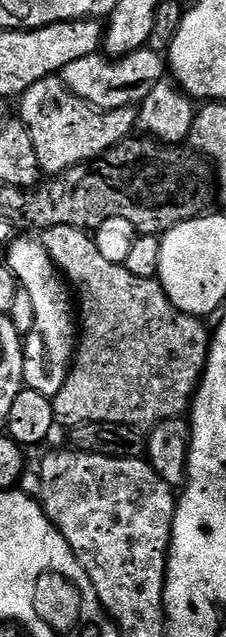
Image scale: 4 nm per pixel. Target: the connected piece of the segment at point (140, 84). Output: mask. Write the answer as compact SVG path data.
M140 48L134 54L126 54L121 60L111 59L103 54L90 58L78 58L78 62L70 62L58 74L64 84L82 102L102 112L118 110L119 108L136 108L166 78L166 60L163 55L154 50Z

